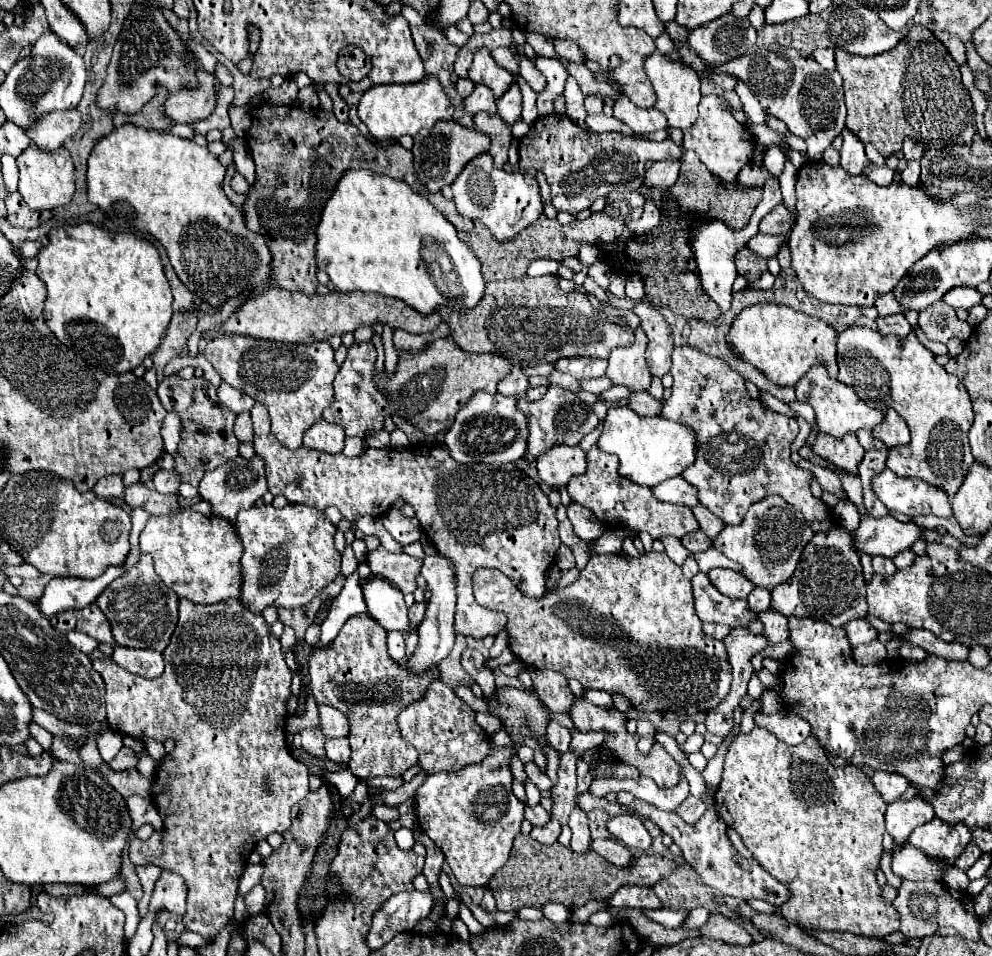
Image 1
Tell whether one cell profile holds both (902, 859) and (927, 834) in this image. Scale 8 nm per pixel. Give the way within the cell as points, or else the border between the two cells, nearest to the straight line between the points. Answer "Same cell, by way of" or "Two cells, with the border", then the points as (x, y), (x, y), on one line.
Two cells, with the border (908, 841), (915, 848), (918, 848), (923, 854), (925, 854), (926, 859), (930, 861), (931, 864), (935, 865)

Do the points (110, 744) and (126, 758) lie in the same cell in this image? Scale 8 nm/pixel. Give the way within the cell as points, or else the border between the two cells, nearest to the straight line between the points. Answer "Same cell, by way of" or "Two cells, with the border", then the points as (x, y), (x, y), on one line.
Two cells, with the border (106, 764), (111, 762), (124, 746)

